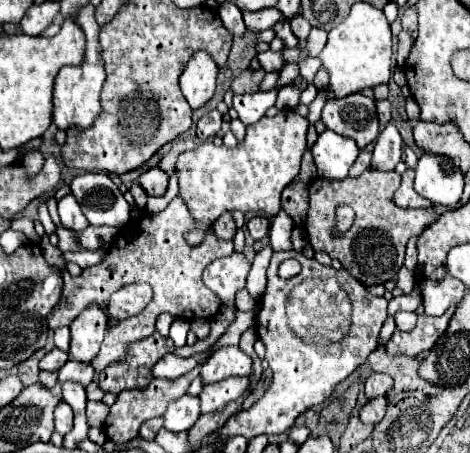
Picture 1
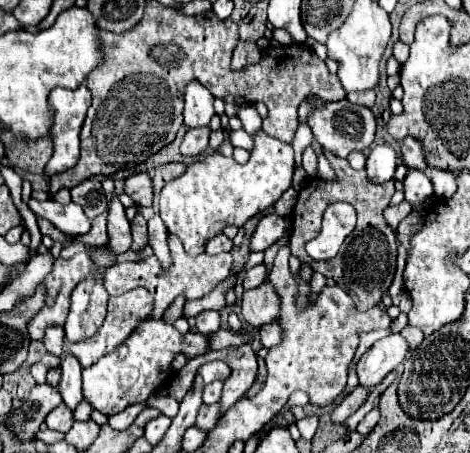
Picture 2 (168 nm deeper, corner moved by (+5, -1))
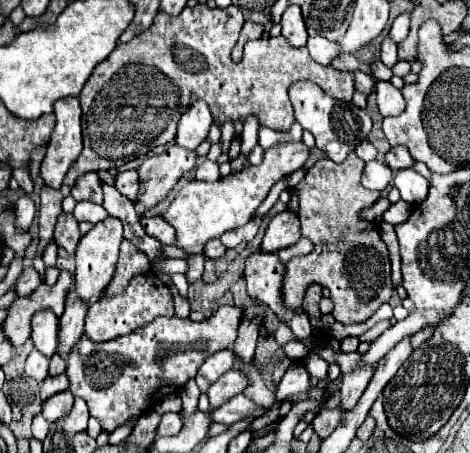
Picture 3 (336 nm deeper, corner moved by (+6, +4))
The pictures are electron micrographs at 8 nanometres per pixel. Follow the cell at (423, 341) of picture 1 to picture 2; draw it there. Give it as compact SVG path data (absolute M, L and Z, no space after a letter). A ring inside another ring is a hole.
M399 333L375 341L373 347L357 363L359 383L369 387L379 385L395 367L399 367L405 361L409 351L409 343Z

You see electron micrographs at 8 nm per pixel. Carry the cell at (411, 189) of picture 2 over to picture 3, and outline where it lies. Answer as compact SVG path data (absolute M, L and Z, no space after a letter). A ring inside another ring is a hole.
M412 168L394 172L394 186L400 190L402 200L412 206L422 202L422 198L426 198L428 194L428 180L414 172Z

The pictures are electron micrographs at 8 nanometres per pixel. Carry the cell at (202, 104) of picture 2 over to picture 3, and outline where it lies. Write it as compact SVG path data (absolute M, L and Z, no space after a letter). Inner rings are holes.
M196 102L186 110L178 122L176 144L186 150L196 150L208 136L212 124L212 114L204 102Z

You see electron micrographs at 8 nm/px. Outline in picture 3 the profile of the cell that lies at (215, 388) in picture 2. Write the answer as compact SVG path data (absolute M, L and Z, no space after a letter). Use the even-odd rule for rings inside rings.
M228 370L226 374L222 374L222 378L216 384L210 386L210 390L208 390L210 406L212 408L220 408L232 396L244 392L248 388L248 384L250 384L250 380L242 370Z

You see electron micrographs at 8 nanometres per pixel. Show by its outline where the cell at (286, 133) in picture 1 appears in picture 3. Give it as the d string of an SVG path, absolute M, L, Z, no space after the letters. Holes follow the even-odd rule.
M284 144L276 146L264 152L264 160L260 166L248 166L240 172L234 172L230 176L224 176L216 182L188 182L170 208L166 210L164 218L176 228L176 248L186 250L188 254L200 254L204 244L212 238L220 238L224 232L236 230L252 220L258 206L266 200L270 188L284 176L292 174L294 170L302 168L308 160L310 150L302 144Z

